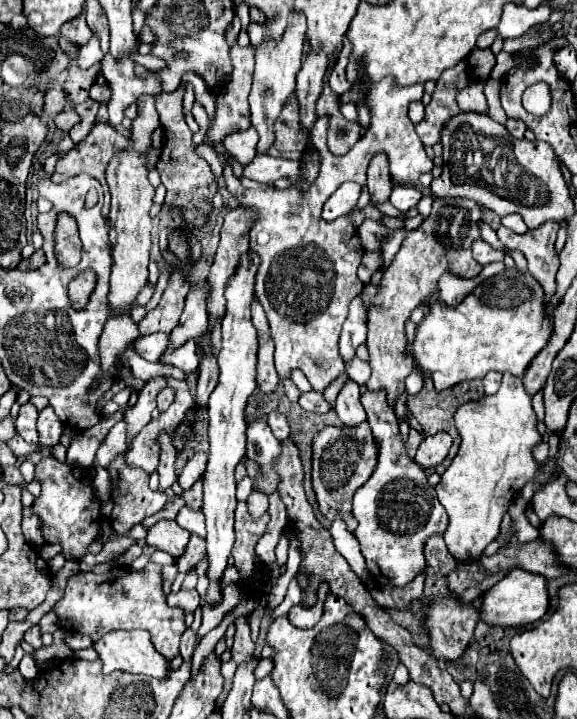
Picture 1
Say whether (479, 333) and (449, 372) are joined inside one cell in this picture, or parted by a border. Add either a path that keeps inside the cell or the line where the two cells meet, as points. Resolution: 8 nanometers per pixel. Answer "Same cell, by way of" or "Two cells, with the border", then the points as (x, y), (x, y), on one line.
Same cell, by way of (464, 353)

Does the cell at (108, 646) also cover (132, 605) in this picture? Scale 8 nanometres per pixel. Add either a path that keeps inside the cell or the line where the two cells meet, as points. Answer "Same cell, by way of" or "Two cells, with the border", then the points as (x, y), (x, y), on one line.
Two cells, with the border (94, 643), (99, 642), (100, 638), (103, 638), (106, 634), (115, 631), (147, 630), (151, 634), (154, 648), (170, 661)

